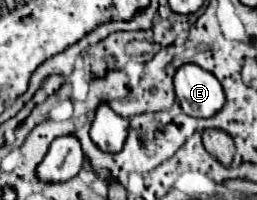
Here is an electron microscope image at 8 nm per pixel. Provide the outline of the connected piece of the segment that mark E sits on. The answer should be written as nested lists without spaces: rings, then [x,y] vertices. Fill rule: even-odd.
[[[183,65],[177,69],[175,93],[183,113],[191,117],[213,117],[225,105],[225,93],[213,73],[197,65]]]

